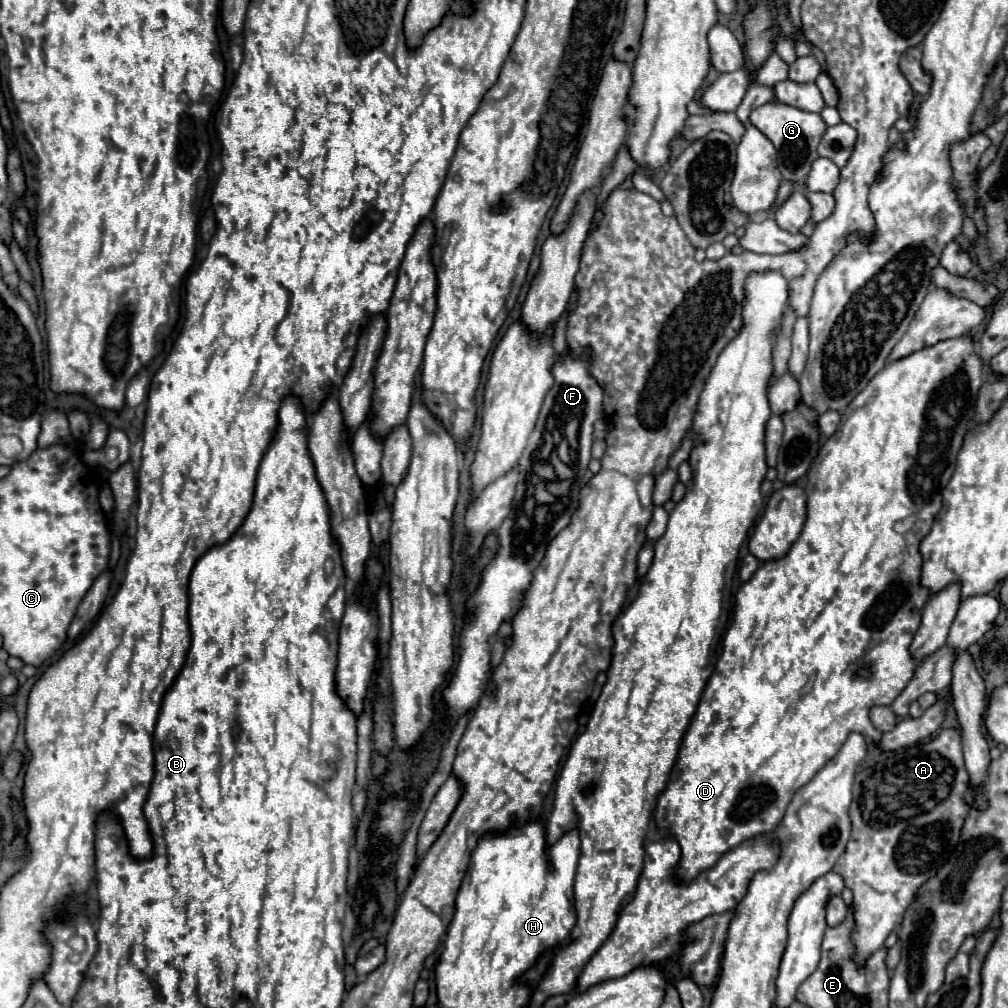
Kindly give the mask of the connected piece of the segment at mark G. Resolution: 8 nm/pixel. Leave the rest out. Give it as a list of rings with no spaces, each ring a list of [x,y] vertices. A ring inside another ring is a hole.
[[[769,102],[769,104],[753,110],[749,120],[755,128],[759,128],[759,132],[763,132],[773,142],[773,146],[779,154],[777,162],[779,162],[781,178],[795,184],[795,188],[805,190],[807,176],[811,172],[811,164],[819,158],[817,146],[819,146],[819,142],[827,130],[821,116],[815,112],[803,112],[803,110],[797,110],[793,106],[785,106],[779,102]]]

